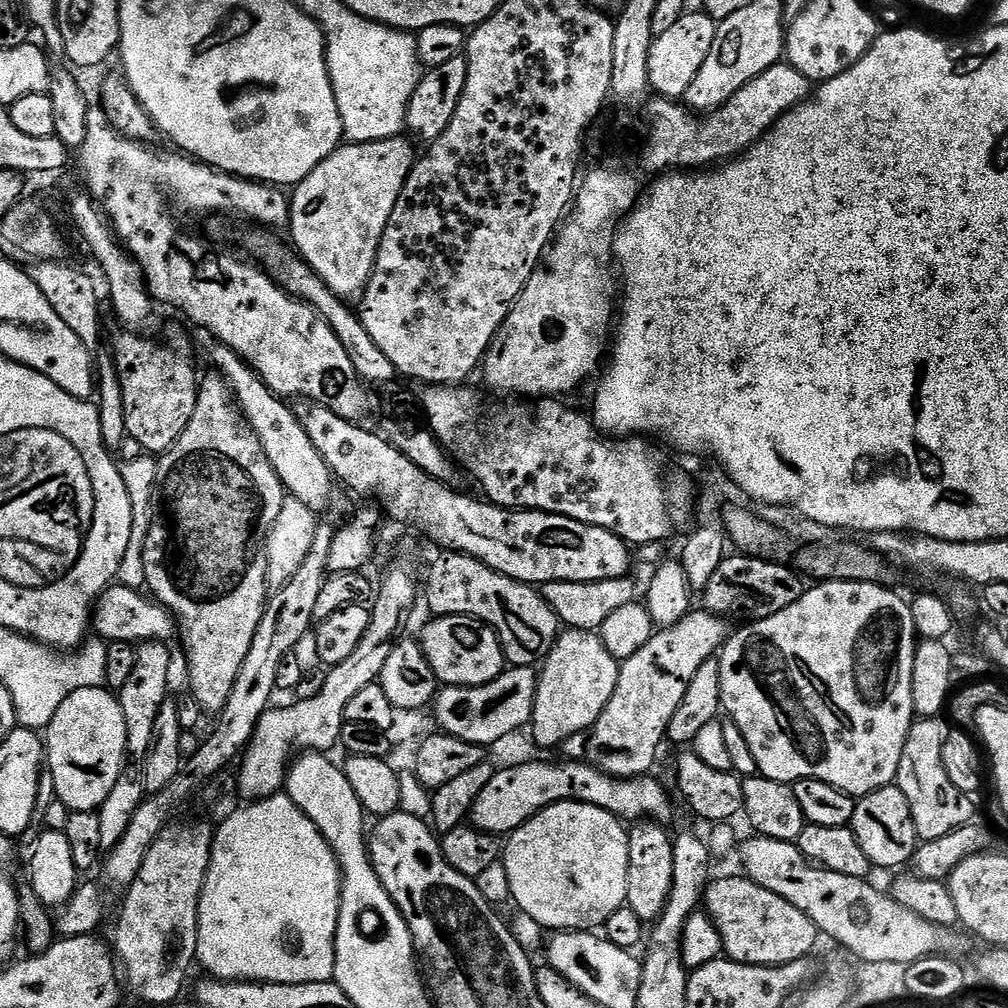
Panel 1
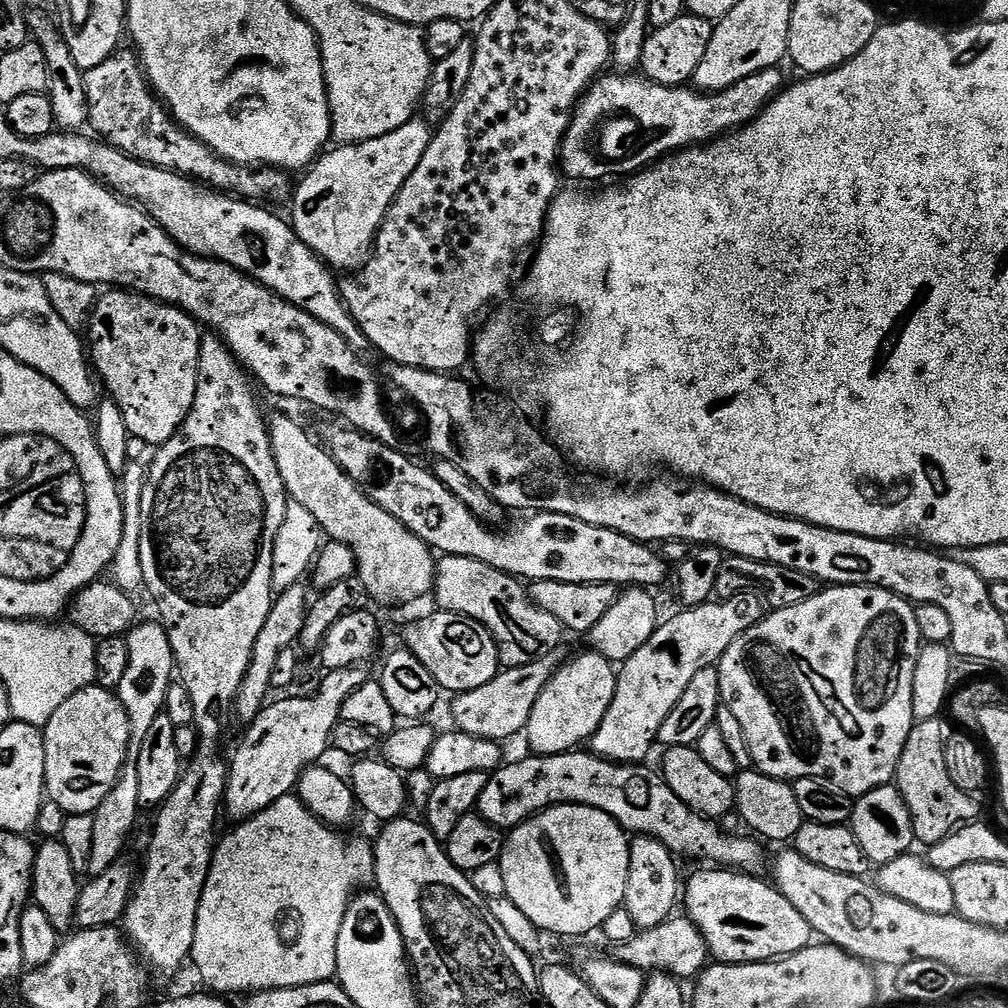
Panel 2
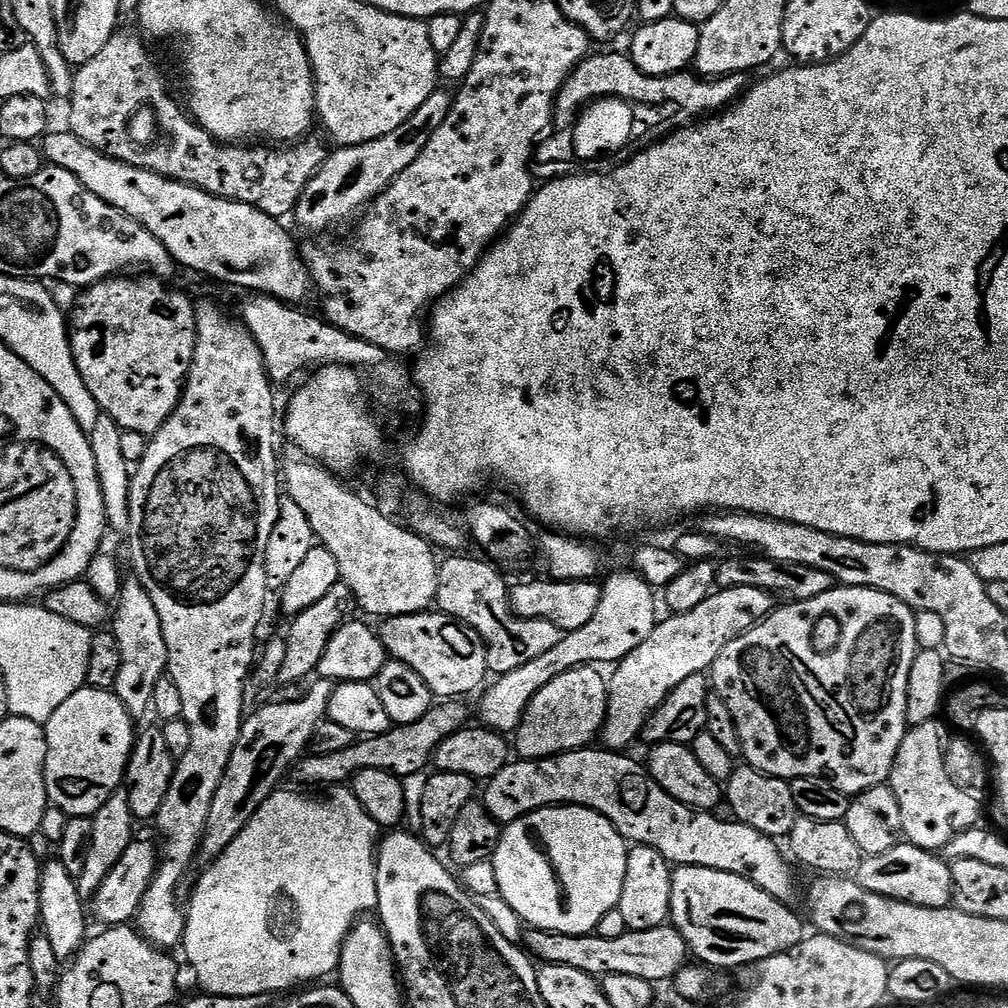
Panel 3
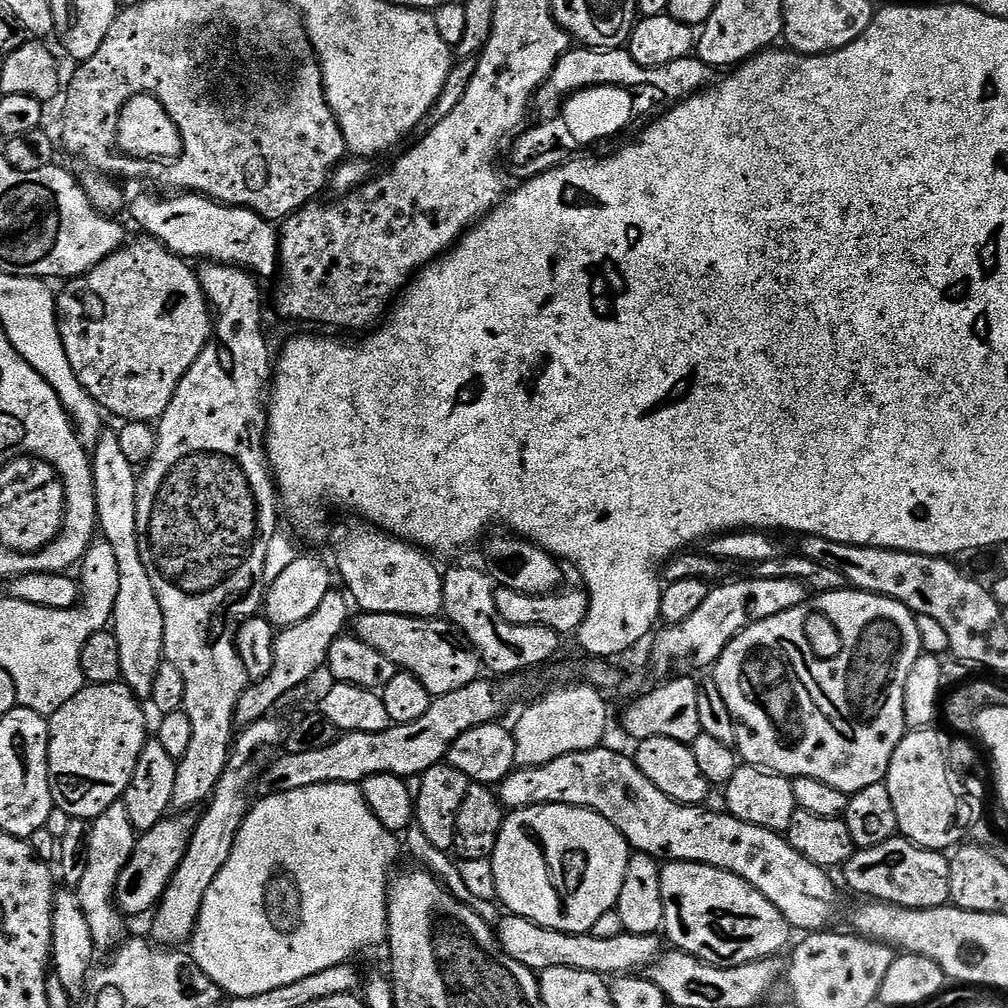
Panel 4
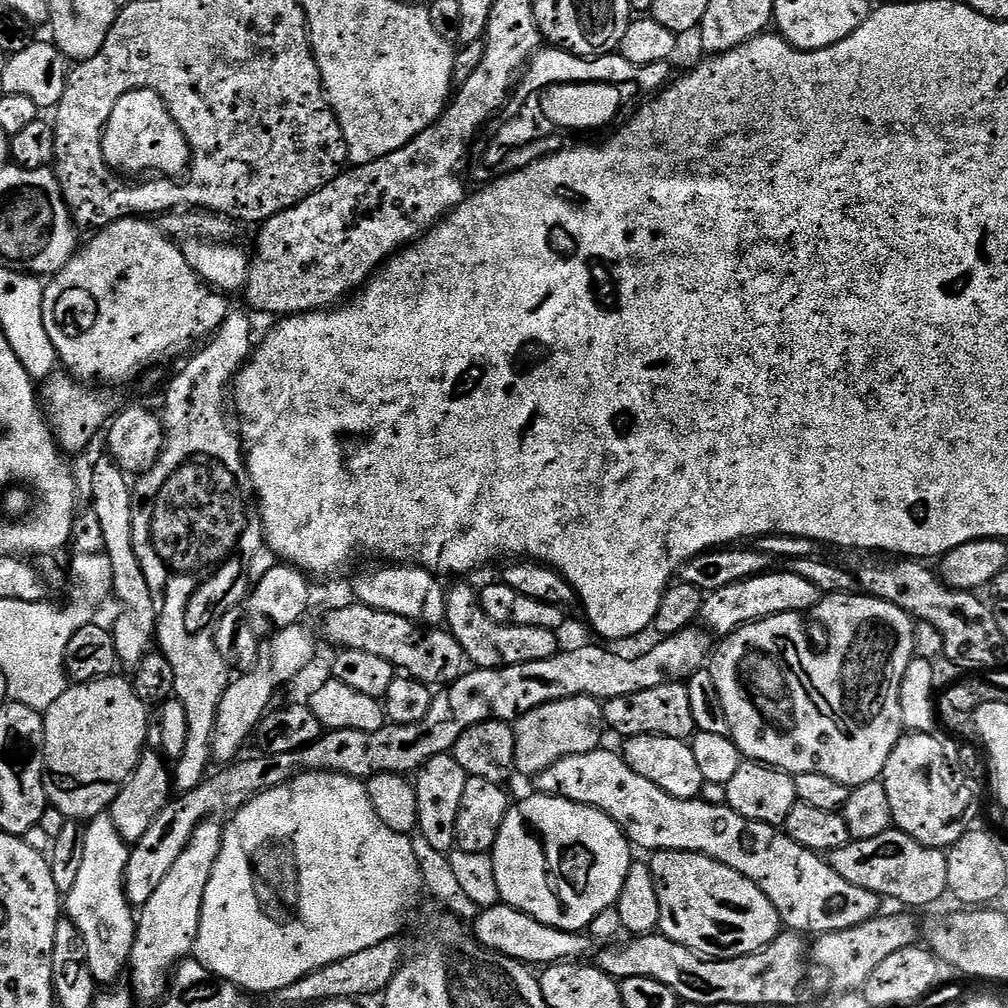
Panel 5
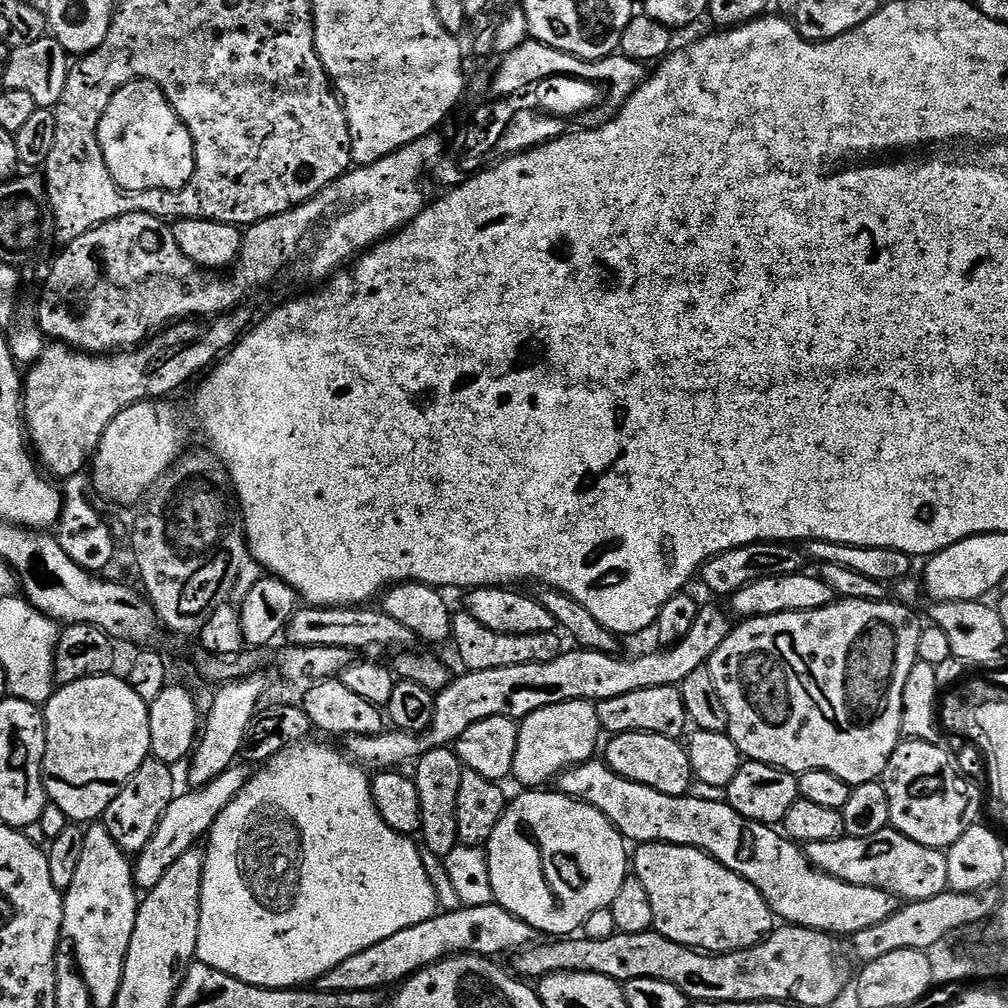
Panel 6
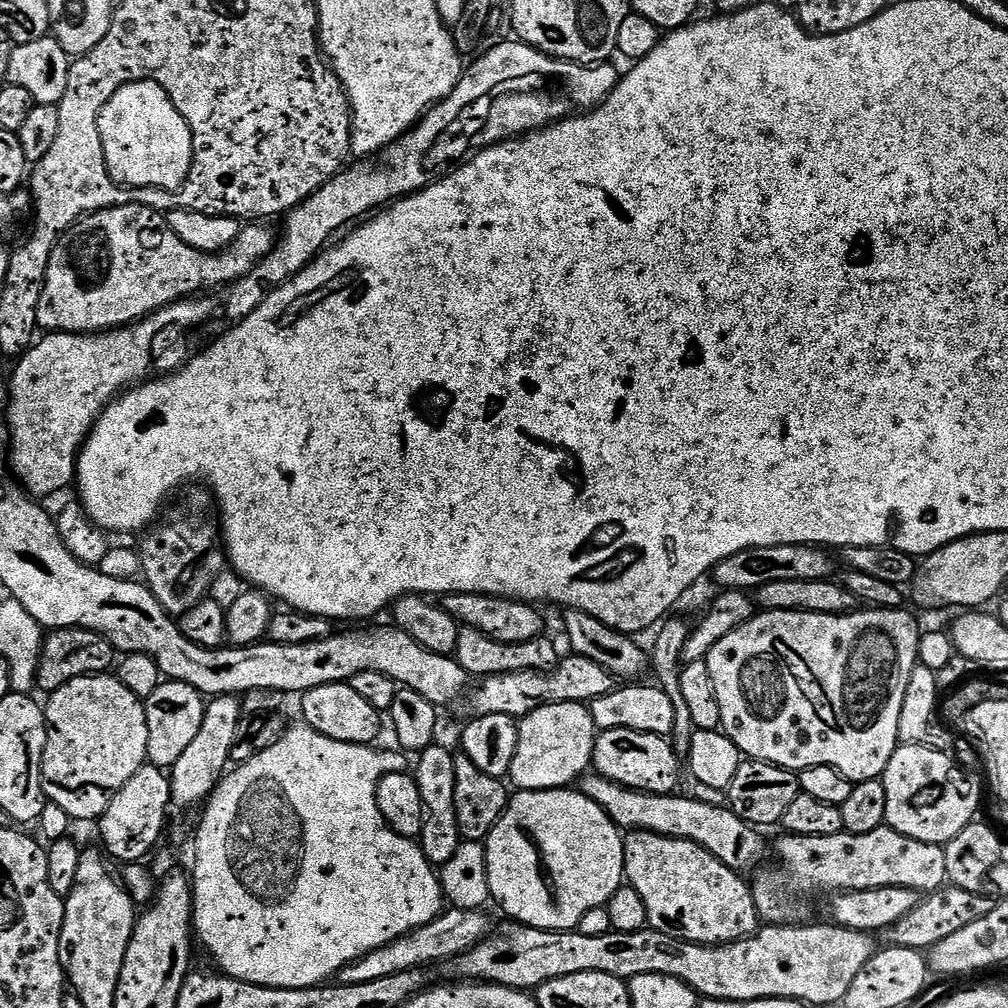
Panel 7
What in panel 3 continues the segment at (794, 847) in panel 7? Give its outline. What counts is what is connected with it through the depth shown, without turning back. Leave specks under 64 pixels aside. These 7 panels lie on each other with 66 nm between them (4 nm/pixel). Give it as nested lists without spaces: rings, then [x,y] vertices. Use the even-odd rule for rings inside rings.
[[[907,842],[895,844],[883,854],[864,856],[854,873],[856,883],[874,894],[910,902],[914,906],[946,908],[953,903],[952,869],[949,861]]]

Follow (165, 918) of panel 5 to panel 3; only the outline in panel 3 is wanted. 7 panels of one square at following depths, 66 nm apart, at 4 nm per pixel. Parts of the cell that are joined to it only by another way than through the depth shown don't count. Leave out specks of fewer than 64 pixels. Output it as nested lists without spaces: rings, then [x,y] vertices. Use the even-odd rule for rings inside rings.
[[[317,679],[316,685],[305,694],[301,700],[288,700],[285,704],[268,704],[256,713],[249,715],[240,726],[238,742],[234,746],[234,754],[230,754],[230,762],[226,766],[226,774],[222,774],[222,782],[214,794],[214,802],[210,802],[210,818],[206,818],[206,830],[200,843],[199,859],[204,862],[217,860],[224,848],[242,834],[242,830],[254,818],[254,814],[270,798],[273,792],[281,787],[284,775],[291,773],[296,767],[296,761],[309,751],[308,743],[320,723],[325,723],[328,715],[328,703],[334,687],[333,681]]]

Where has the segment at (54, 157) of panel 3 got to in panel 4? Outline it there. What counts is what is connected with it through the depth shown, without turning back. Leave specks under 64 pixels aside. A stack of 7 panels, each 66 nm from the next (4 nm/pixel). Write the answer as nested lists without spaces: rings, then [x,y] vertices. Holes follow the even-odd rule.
[[[172,194],[169,200],[136,196],[127,201],[126,212],[141,228],[141,233],[160,241],[176,256],[196,262],[233,264],[257,278],[275,277],[280,262],[278,232],[269,221],[248,208],[233,208],[195,194]]]

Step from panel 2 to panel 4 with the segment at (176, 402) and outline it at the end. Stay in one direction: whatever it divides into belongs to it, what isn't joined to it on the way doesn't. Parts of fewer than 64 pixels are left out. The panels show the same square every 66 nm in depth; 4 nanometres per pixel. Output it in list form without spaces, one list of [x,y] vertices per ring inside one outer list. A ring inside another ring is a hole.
[[[151,238],[140,239],[144,240],[136,240],[133,244],[132,241],[125,243],[123,248],[119,248],[114,254],[110,254],[105,260],[98,262],[98,266],[94,266],[94,270],[90,270],[84,276],[78,276],[75,280],[67,281],[61,287],[64,289],[58,292],[56,296],[58,334],[66,352],[66,358],[70,360],[70,366],[74,370],[78,382],[82,382],[82,386],[100,403],[105,413],[112,415],[113,412],[114,415],[121,416],[121,421],[124,422],[159,421],[161,414],[166,410],[166,406],[170,406],[170,398],[174,396],[174,390],[178,386],[178,382],[182,382],[186,370],[190,370],[190,366],[194,366],[198,354],[202,354],[206,342],[211,338],[214,323],[214,313],[207,296],[200,288],[197,273],[194,268],[191,268],[193,265],[187,259],[176,256],[158,240]]]

